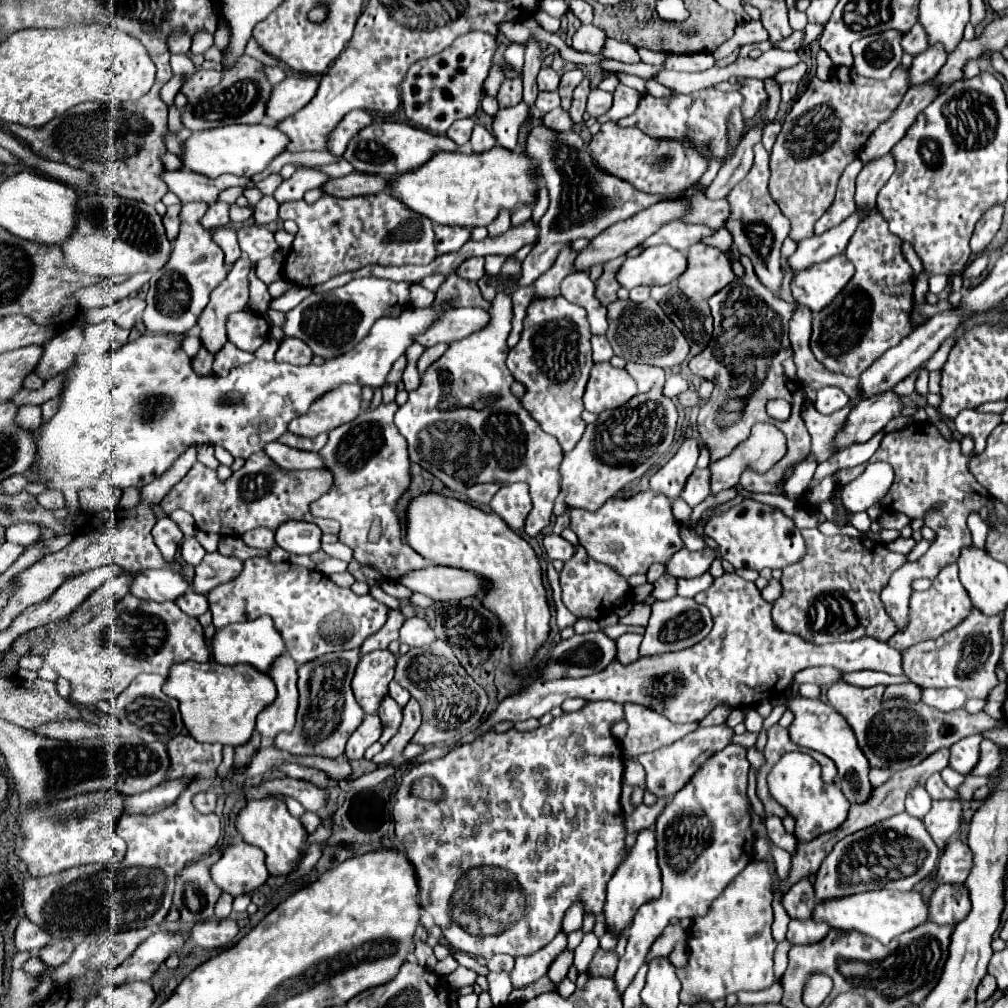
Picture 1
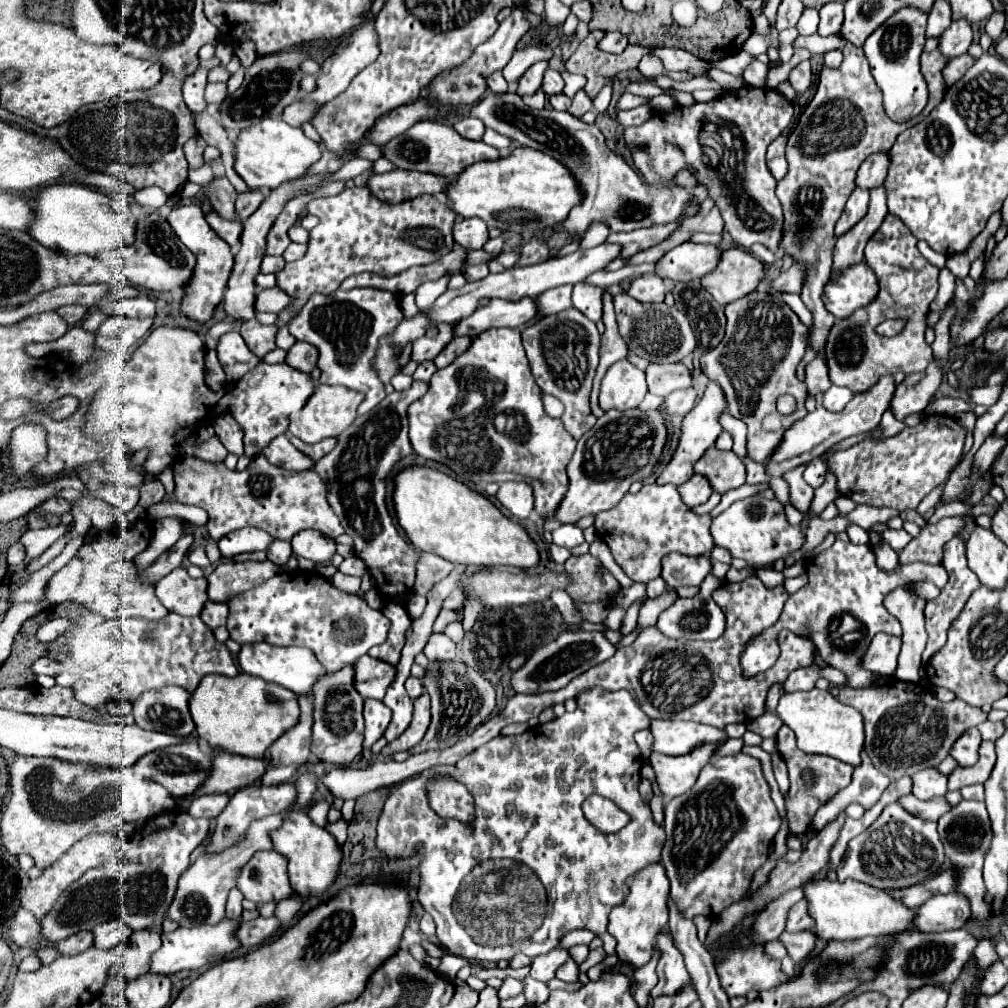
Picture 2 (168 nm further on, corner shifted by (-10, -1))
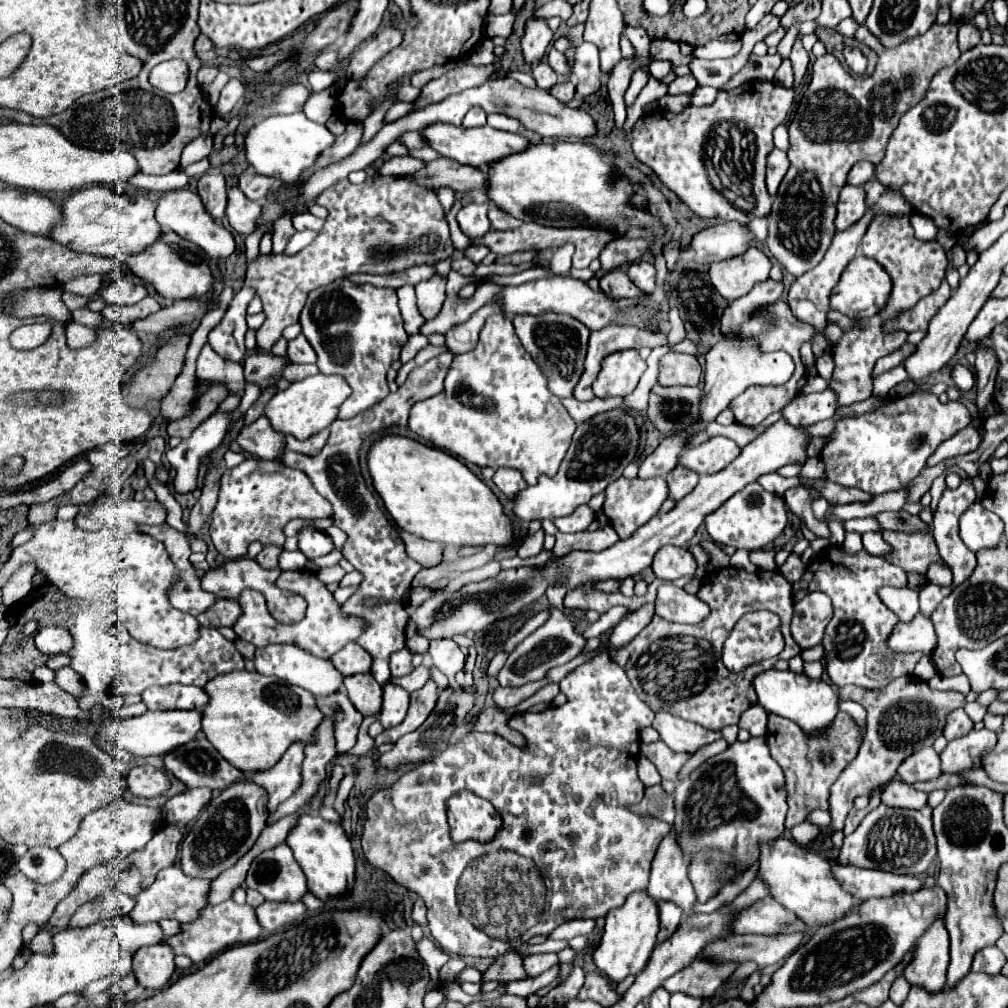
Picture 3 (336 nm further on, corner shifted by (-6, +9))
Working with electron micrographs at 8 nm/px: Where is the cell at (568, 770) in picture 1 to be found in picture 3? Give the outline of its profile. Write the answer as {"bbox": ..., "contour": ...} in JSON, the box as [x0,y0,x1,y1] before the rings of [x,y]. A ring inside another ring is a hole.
{"bbox":[362,651,696,957],"contour":[[[608,651],[588,659],[586,663],[582,663],[580,667],[576,667],[574,671],[570,671],[562,681],[560,681],[560,691],[566,695],[566,703],[560,705],[560,707],[548,707],[546,711],[542,713],[530,713],[530,711],[524,711],[524,713],[516,713],[508,725],[516,731],[520,731],[528,745],[524,749],[508,743],[502,735],[498,733],[468,733],[468,737],[464,737],[464,741],[458,741],[456,745],[450,745],[448,749],[444,749],[440,755],[432,757],[430,761],[424,761],[420,765],[416,765],[414,769],[406,771],[390,789],[382,789],[378,793],[374,793],[366,805],[366,823],[364,823],[364,833],[362,833],[362,851],[364,851],[364,857],[370,865],[382,869],[384,873],[388,873],[396,883],[400,883],[402,887],[418,893],[424,903],[426,903],[426,919],[428,919],[428,929],[432,933],[432,937],[436,939],[436,943],[446,951],[446,953],[452,953],[452,955],[460,955],[460,957],[486,957],[486,941],[488,941],[488,935],[494,937],[494,939],[502,939],[502,941],[514,941],[518,937],[522,937],[530,927],[532,927],[532,935],[548,935],[552,929],[556,929],[560,923],[564,921],[570,921],[570,919],[598,919],[598,917],[604,917],[610,909],[616,909],[620,905],[624,905],[626,897],[634,891],[640,891],[640,889],[646,889],[648,887],[648,895],[654,899],[654,901],[672,901],[676,903],[684,915],[690,915],[692,913],[692,905],[696,903],[696,895],[694,895],[694,889],[692,889],[692,883],[688,881],[688,863],[684,861],[684,855],[680,853],[680,845],[676,845],[676,833],[670,831],[670,825],[666,825],[664,821],[660,819],[654,819],[654,817],[642,817],[642,815],[636,815],[628,809],[628,805],[636,805],[640,803],[640,797],[644,797],[644,783],[638,779],[636,775],[636,759],[638,759],[638,753],[640,753],[640,739],[638,739],[638,733],[642,727],[648,727],[652,725],[654,721],[654,711],[644,705],[644,701],[640,701],[640,697],[636,695],[636,691],[632,689],[624,669],[620,669],[620,665],[616,665],[612,661],[612,657],[608,655]],[[460,791],[472,791],[476,795],[480,795],[482,799],[488,799],[496,811],[502,815],[504,819],[504,827],[500,831],[500,835],[492,841],[492,843],[476,843],[476,841],[468,841],[468,843],[454,843],[450,839],[450,831],[448,831],[448,823],[446,823],[446,801],[450,795],[456,795]],[[670,831],[670,835],[668,835]],[[668,835],[668,837],[666,837]],[[664,839],[664,841],[662,841]],[[660,845],[660,849],[658,849]],[[488,847],[492,849],[504,849],[504,851],[514,851],[514,853],[500,853],[498,857],[484,857],[484,859],[476,859],[476,857],[482,857],[488,853]],[[658,849],[658,851],[656,851]],[[656,855],[656,857],[654,857]],[[520,857],[530,857],[536,865],[532,865],[532,861]],[[476,859],[476,861],[474,861]],[[654,859],[654,861],[652,861]],[[472,861],[472,865],[468,865]],[[650,863],[652,863],[652,873],[650,873]],[[468,867],[468,869],[466,869]],[[466,869],[466,871],[464,871]],[[540,869],[540,871],[538,871]],[[464,871],[464,873],[462,873]],[[542,873],[542,875],[540,875]],[[648,873],[650,873],[650,885],[648,885]],[[462,875],[462,877],[460,877]],[[460,879],[460,883],[458,883]],[[544,879],[544,881],[542,881]],[[544,883],[548,887],[548,897],[546,897],[546,909],[540,909],[540,921],[536,925],[528,925],[528,901],[536,901],[536,897],[540,897],[540,893],[544,893]],[[456,885],[458,885],[458,901],[456,901]],[[460,905],[460,907],[458,907]],[[462,911],[462,913],[460,913]],[[544,911],[544,913],[542,913]],[[464,915],[464,917],[462,917]],[[476,925],[476,927],[474,927]],[[524,925],[528,925],[528,929],[524,929]],[[482,929],[482,931],[480,931]],[[486,933],[488,935],[486,935]]]}

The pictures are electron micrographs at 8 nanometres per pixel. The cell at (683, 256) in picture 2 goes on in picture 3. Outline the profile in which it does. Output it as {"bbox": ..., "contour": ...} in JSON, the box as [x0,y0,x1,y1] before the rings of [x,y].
{"bbox":[692,221,754,263],"contour":[[[738,221],[718,223],[700,231],[692,239],[692,249],[696,251],[696,263],[714,263],[730,257],[738,257],[754,245],[752,233],[746,225]]]}

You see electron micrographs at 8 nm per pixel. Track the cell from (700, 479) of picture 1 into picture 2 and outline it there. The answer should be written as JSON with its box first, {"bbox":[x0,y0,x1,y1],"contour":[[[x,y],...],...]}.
{"bbox":[678,475,712,507],"contour":[[[692,475],[684,485],[678,487],[682,501],[688,507],[698,507],[702,503],[708,501],[708,497],[712,495],[712,487],[708,483],[708,479],[704,479],[702,475]]]}

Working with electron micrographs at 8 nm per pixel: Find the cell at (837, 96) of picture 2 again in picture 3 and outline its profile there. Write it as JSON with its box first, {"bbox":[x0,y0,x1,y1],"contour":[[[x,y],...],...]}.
{"bbox":[766,23,960,277],"contour":[[[934,23],[924,35],[912,37],[912,39],[900,43],[896,49],[884,49],[884,45],[880,45],[880,41],[876,41],[876,37],[864,25],[862,25],[862,29],[858,29],[856,39],[866,43],[880,57],[872,77],[854,79],[840,65],[840,61],[836,57],[832,57],[828,53],[824,57],[818,57],[812,65],[812,81],[808,85],[808,91],[804,93],[804,97],[796,109],[794,121],[788,127],[788,131],[790,131],[790,149],[788,149],[790,169],[788,169],[784,181],[780,183],[778,195],[772,203],[766,245],[768,245],[770,253],[794,277],[800,277],[806,271],[814,269],[822,261],[826,249],[830,247],[832,237],[836,233],[834,217],[836,217],[838,193],[846,185],[846,175],[852,169],[852,165],[858,161],[870,161],[870,163],[878,165],[884,159],[886,143],[888,143],[892,131],[896,129],[900,117],[910,107],[914,107],[918,101],[924,99],[928,85],[930,85],[932,77],[936,75],[936,71],[952,65],[960,57],[958,25],[956,23],[946,23],[946,25]]]}

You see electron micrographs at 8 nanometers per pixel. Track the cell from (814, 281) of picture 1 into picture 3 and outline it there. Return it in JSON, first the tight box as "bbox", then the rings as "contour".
{"bbox":[830,255,892,319],"contour":[[[856,255],[844,269],[838,285],[834,287],[830,295],[830,307],[844,313],[850,319],[868,319],[868,317],[874,317],[886,305],[890,291],[892,291],[892,279],[886,273],[886,269],[880,267],[870,257]]]}

